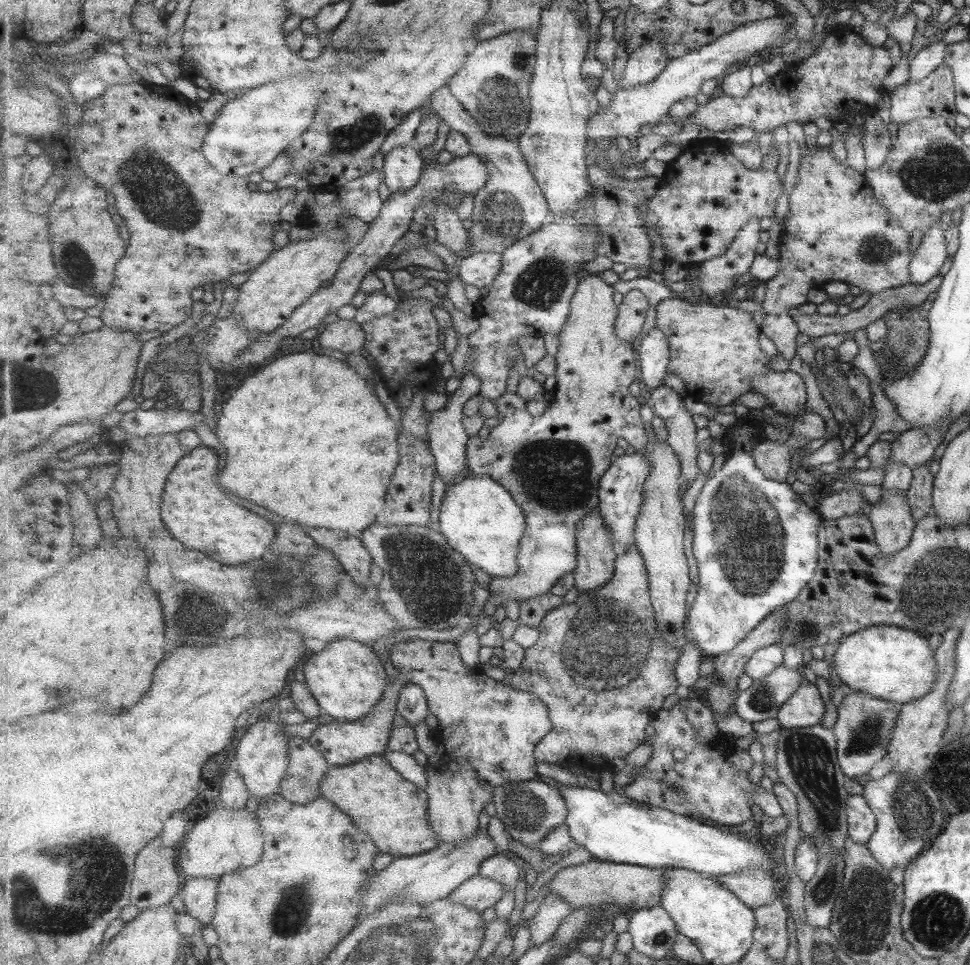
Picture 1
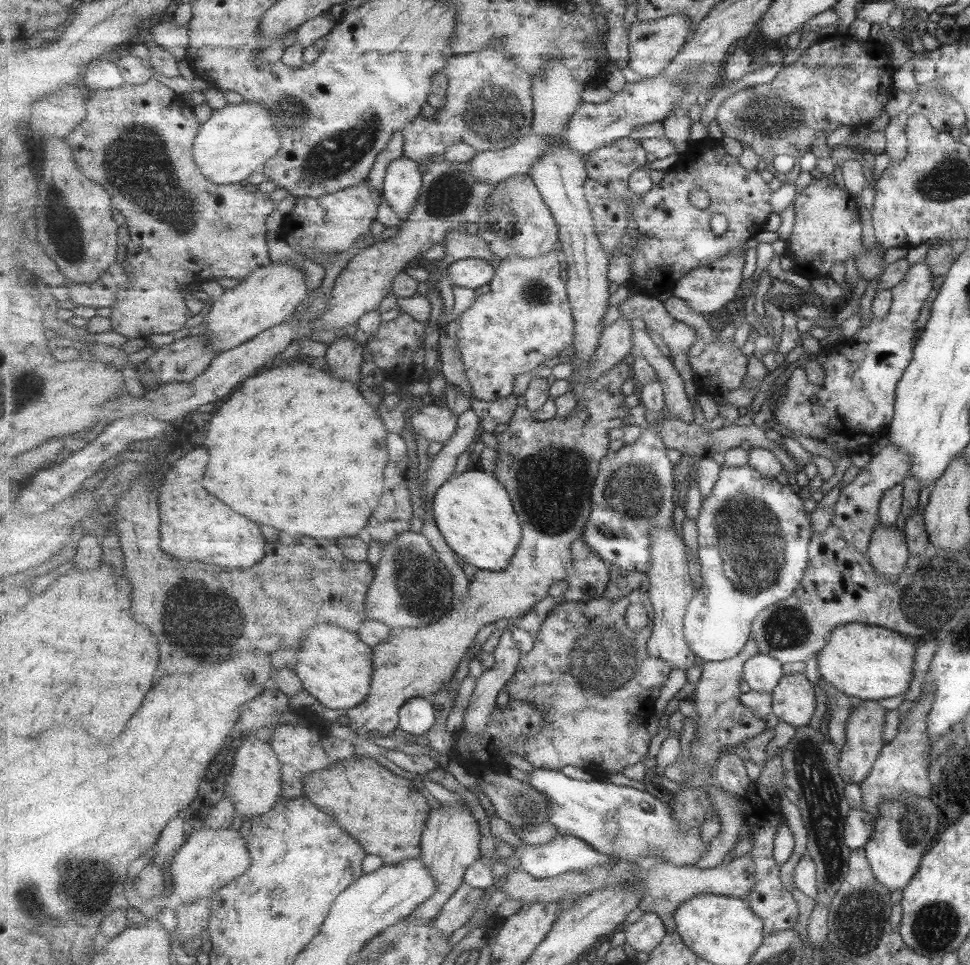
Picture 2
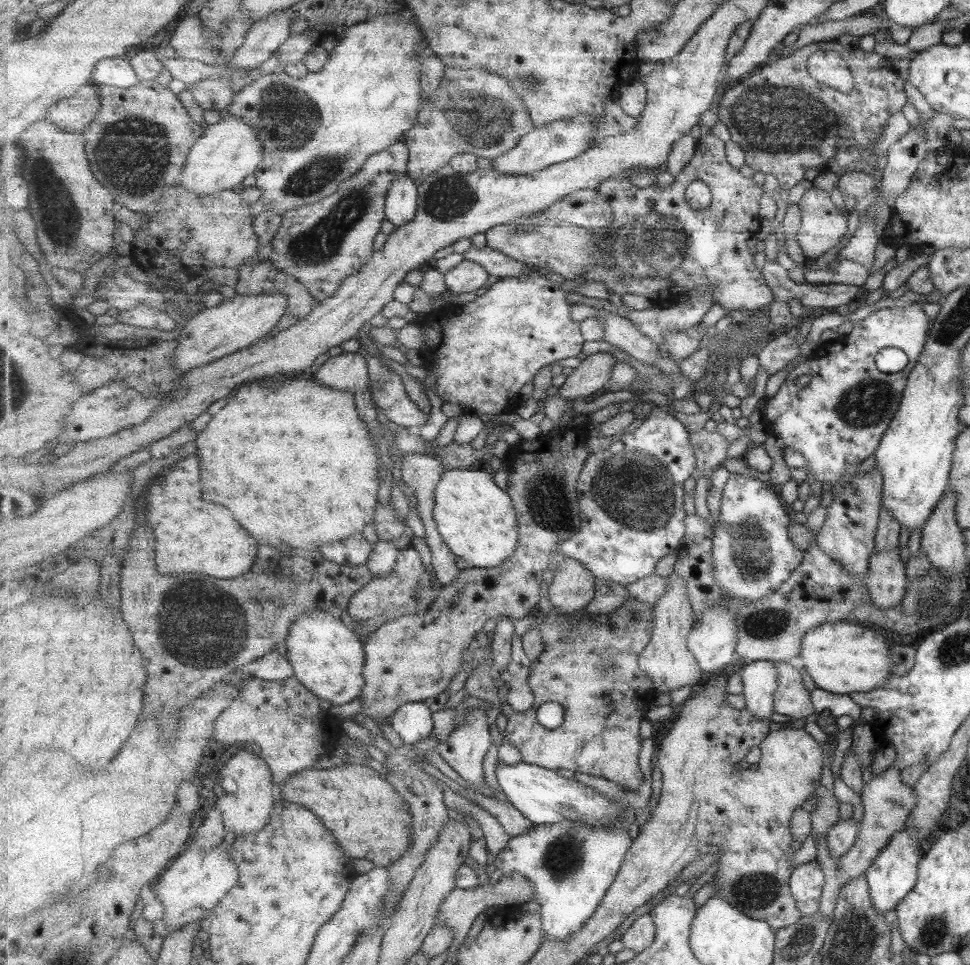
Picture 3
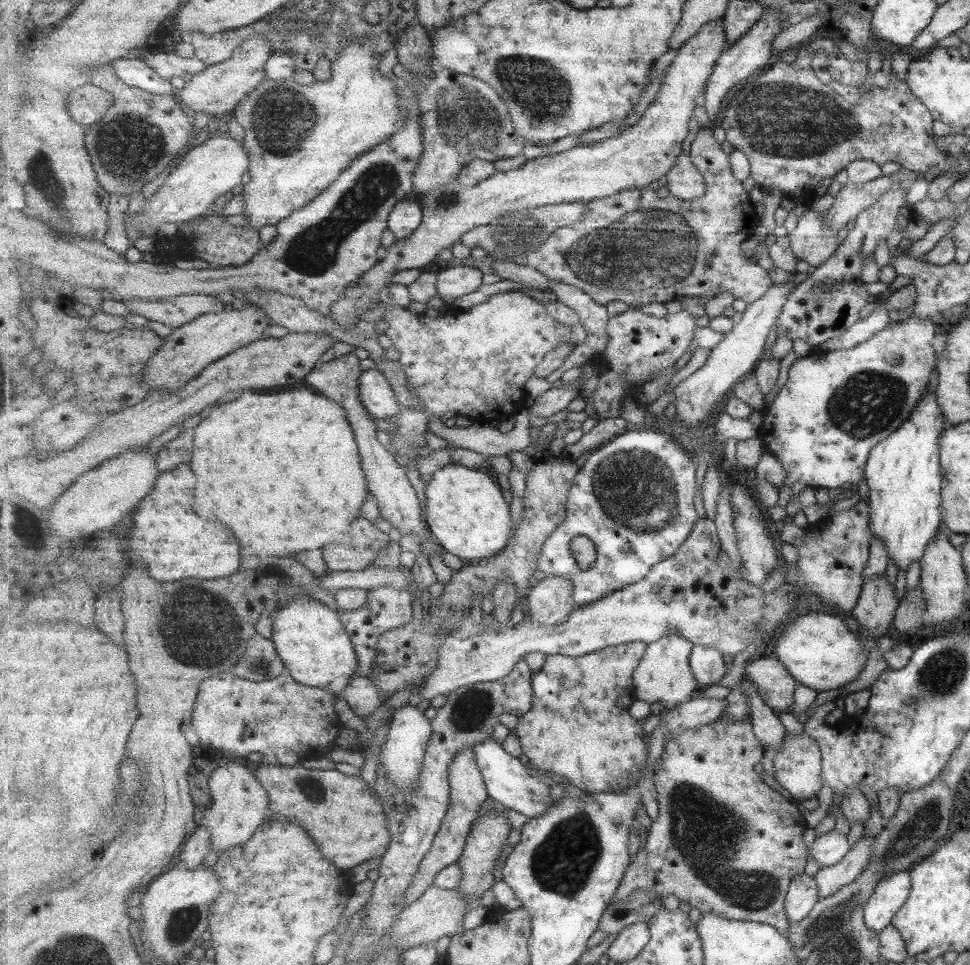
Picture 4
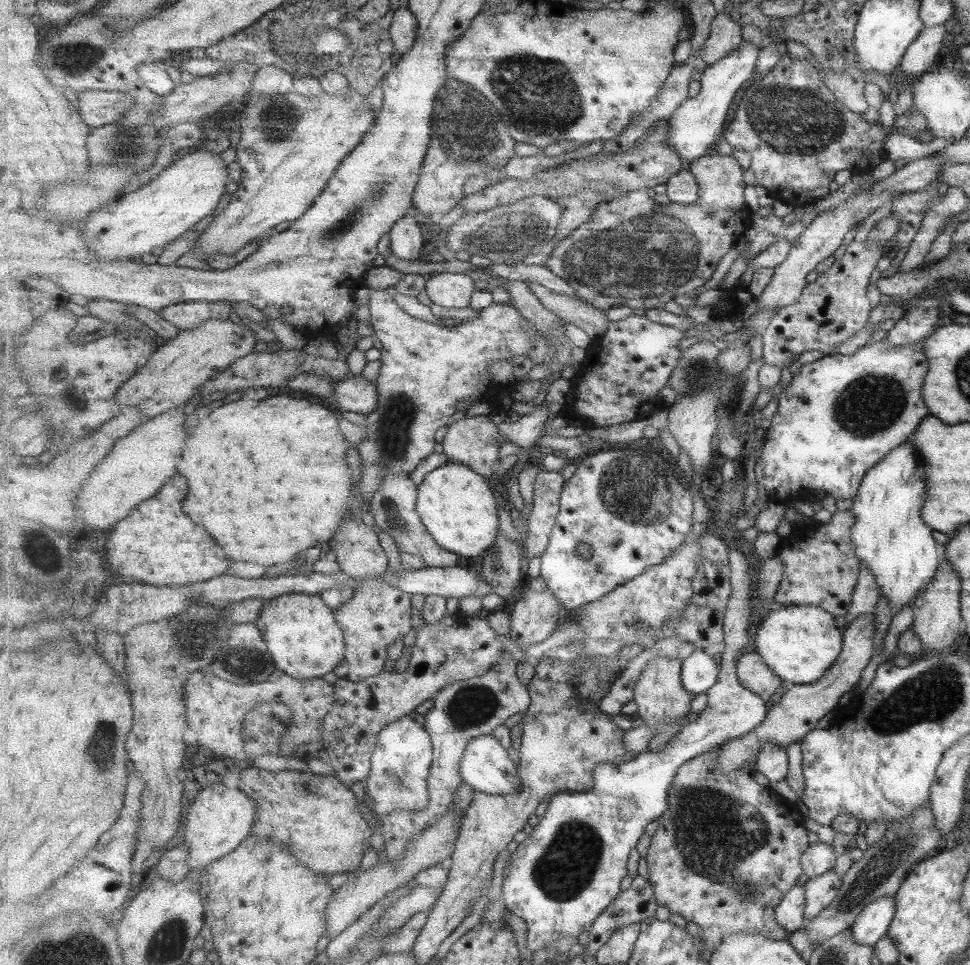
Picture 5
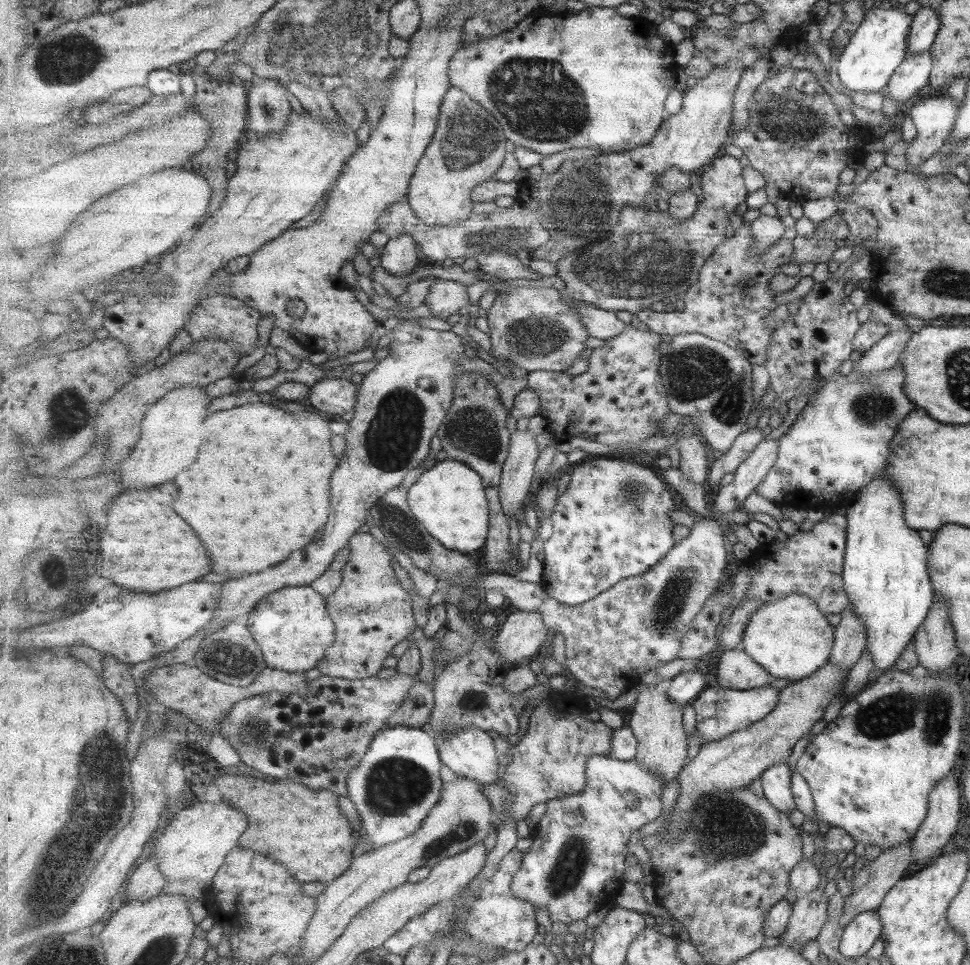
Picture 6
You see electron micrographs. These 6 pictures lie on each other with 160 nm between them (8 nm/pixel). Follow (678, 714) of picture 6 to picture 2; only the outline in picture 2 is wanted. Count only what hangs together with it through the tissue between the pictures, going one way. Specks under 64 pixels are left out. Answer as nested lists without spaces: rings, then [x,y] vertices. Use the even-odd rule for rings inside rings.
[[[655,528],[651,536],[651,560],[653,566],[647,573],[649,576],[650,599],[654,612],[654,632],[650,639],[649,653],[654,658],[667,661],[672,668],[687,669],[700,664],[701,661],[687,644],[685,624],[686,612],[690,602],[696,597],[697,591],[690,572],[690,560],[683,538],[677,534],[677,528]]]

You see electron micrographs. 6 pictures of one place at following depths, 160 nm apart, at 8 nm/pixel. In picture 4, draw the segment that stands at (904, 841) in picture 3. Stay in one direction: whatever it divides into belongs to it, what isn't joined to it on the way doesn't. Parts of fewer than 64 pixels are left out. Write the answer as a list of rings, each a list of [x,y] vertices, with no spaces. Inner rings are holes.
[[[905,869],[890,875],[883,875],[873,887],[872,893],[863,905],[863,920],[866,927],[878,934],[897,914],[909,898],[910,871]]]

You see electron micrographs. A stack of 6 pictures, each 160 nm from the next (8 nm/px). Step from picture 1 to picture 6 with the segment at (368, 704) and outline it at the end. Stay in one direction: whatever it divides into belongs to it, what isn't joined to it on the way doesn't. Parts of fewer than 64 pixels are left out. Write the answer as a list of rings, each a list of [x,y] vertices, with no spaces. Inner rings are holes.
[[[310,586],[285,587],[265,595],[245,619],[269,667],[292,673],[318,668],[337,640],[326,597]]]

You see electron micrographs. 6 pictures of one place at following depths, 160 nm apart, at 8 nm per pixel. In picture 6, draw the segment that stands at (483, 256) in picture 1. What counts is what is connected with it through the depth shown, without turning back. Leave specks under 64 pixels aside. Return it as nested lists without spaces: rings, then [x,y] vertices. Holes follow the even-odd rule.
[[[437,280],[430,287],[424,301],[424,304],[431,308],[433,318],[443,321],[457,314],[461,308],[471,309],[467,285],[457,281]]]

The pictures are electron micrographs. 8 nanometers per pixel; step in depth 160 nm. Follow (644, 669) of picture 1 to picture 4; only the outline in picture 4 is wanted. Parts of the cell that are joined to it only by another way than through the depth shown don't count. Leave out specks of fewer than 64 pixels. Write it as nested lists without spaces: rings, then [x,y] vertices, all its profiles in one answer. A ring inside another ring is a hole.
[[[637,641],[603,648],[603,650],[585,656],[575,657],[559,654],[548,656],[548,660],[543,665],[543,668],[535,671],[533,675],[534,707],[526,715],[518,717],[518,723],[514,728],[514,734],[519,738],[521,749],[530,764],[537,769],[563,775],[570,780],[570,784],[589,794],[619,794],[621,789],[627,789],[627,787],[638,783],[642,770],[646,768],[647,758],[649,758],[649,745],[647,743],[647,736],[643,731],[643,726],[639,724],[639,720],[631,714],[630,707],[623,707],[623,704],[620,704],[620,700],[622,700],[624,694],[626,694],[630,688],[631,693],[635,693],[636,697],[634,690],[634,672],[640,660],[645,656],[647,648],[648,645],[645,642]]]

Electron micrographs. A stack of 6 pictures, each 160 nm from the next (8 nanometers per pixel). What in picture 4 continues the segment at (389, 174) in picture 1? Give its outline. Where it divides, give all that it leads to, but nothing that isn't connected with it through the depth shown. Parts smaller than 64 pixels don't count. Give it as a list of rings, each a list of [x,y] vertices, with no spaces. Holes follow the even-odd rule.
[[[405,199],[391,209],[388,228],[397,239],[405,238],[419,228],[423,215],[422,205]]]

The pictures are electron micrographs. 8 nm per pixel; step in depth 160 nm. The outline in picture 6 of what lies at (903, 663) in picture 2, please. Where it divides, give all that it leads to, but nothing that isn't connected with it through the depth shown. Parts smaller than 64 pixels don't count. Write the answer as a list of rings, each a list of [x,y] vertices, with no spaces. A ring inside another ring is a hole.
[[[795,593],[787,598],[764,603],[751,617],[741,648],[755,662],[762,664],[774,678],[794,682],[813,675],[830,659],[833,628],[815,608],[815,601],[807,595]]]

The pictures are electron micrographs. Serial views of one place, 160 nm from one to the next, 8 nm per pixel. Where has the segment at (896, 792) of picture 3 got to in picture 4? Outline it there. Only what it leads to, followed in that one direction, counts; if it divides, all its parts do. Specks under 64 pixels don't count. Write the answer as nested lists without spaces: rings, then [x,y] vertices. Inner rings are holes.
[[[862,834],[837,864],[819,868],[813,876],[819,899],[834,895],[840,888],[853,883],[866,870],[867,863],[870,862],[872,842],[876,835]]]

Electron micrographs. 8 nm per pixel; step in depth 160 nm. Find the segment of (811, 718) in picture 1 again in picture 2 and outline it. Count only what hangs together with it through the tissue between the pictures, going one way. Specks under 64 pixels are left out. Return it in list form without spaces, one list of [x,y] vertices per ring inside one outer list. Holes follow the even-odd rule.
[[[805,672],[795,676],[784,675],[773,694],[773,713],[780,721],[788,722],[797,729],[807,726],[815,710],[815,696]]]

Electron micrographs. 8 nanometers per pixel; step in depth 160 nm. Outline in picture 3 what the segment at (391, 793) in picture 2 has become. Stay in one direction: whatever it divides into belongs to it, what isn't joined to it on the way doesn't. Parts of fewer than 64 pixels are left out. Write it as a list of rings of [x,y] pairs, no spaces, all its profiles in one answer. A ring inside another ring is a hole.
[[[354,762],[343,763],[328,769],[317,767],[305,769],[280,786],[280,791],[277,793],[278,797],[283,796],[291,802],[301,803],[316,812],[317,816],[327,824],[327,828],[335,834],[335,838],[339,840],[339,844],[345,848],[349,856],[370,860],[375,867],[393,865],[408,853],[412,845],[415,819],[411,807],[403,797],[399,796],[399,792],[393,788],[393,784],[385,775],[367,765]]]

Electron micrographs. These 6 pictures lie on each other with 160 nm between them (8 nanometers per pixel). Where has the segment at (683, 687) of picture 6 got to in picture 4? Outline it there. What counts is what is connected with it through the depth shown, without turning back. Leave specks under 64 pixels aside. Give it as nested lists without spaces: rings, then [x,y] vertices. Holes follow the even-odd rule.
[[[696,646],[691,656],[691,666],[701,689],[717,684],[729,671],[723,652],[705,646]]]

